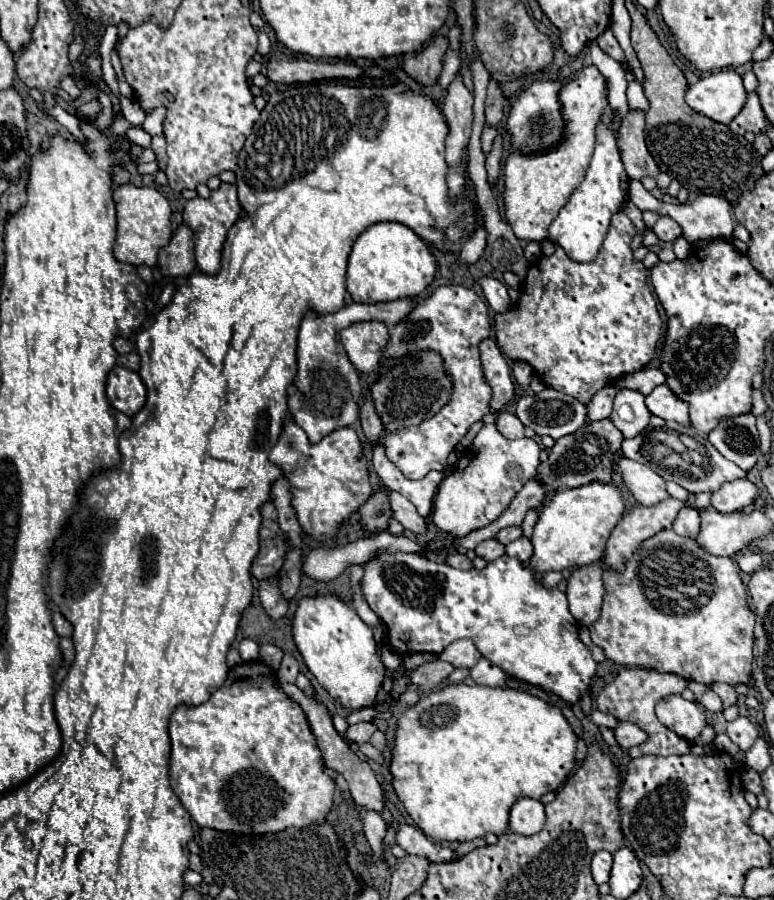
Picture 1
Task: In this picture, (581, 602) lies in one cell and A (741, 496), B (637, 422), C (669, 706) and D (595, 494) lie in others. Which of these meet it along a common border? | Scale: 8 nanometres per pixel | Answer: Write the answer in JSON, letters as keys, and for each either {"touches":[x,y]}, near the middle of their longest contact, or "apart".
{"A":"apart","B":"apart","C":"apart","D":{"touches":[585,565]}}

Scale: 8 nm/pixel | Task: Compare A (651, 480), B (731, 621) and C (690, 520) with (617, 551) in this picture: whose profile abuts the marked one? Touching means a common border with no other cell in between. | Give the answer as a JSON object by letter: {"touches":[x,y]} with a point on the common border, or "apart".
{"A":{"touches":[654,504]},"B":{"touches":[635,551]},"C":{"touches":[677,515]}}

